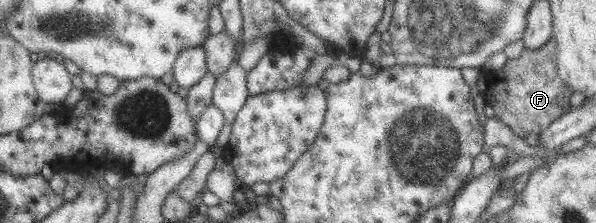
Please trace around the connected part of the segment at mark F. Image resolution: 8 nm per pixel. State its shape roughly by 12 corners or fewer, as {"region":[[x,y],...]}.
{"region":[[554,39],[485,72],[486,104],[520,138],[570,110]]}

